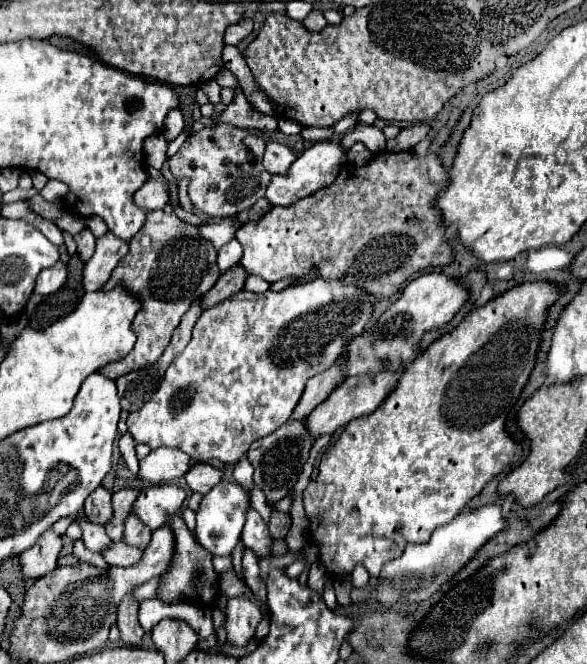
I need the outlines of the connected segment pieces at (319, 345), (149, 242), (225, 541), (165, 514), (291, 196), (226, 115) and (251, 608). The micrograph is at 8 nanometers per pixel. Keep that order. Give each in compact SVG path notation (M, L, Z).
M315 278L281 292L237 292L229 302L215 304L199 316L191 342L175 356L157 392L141 410L129 414L129 432L137 444L149 444L151 448L171 446L199 460L219 458L225 464L239 462L257 438L271 434L289 420L307 380L327 370L343 354L345 346L365 332L371 324L373 306L373 294L353 284L345 286L337 278Z
M149 212L145 226L129 240L127 256L113 270L109 282L103 288L111 290L117 284L125 284L133 294L141 298L143 308L133 320L137 342L125 360L111 362L109 366L105 366L105 370L101 370L101 374L105 374L107 378L119 378L125 372L155 364L169 344L173 330L179 326L181 316L189 310L191 302L209 292L215 286L217 278L217 250L199 234L197 226L181 220L175 212Z
M221 482L209 494L203 496L201 508L197 510L197 538L199 544L217 556L229 556L241 538L241 530L245 524L245 514L249 510L249 494L237 482Z
M159 484L141 490L139 500L133 506L133 514L137 514L151 530L157 530L167 524L171 516L181 514L187 492L173 484Z
M325 140L325 142L315 142L311 148L307 148L295 162L293 162L293 168L289 170L287 176L273 176L273 182L269 184L269 190L265 194L265 198L275 204L275 206L289 206L325 186L329 186L341 166L347 162L347 152L345 148L339 144L339 140Z
M237 90L235 100L221 112L219 122L227 122L247 130L277 130L277 118L257 112L245 98L241 90Z
M231 598L227 604L227 640L233 646L245 646L261 620L261 610L249 598Z

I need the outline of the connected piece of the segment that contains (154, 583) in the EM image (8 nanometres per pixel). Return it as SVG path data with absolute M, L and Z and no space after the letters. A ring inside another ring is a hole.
M161 576L138 586L137 590L134 590L134 596L139 601L155 598L155 596L159 596L159 586L161 586Z

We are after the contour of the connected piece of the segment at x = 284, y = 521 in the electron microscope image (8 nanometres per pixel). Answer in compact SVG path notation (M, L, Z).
M273 512L271 520L269 520L269 532L273 538L285 538L287 530L291 526L291 516L285 512Z

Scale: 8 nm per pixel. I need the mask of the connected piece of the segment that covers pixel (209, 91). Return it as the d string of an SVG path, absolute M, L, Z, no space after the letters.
M209 80L209 82L203 84L201 88L203 88L203 92L207 94L209 102L213 102L213 104L219 104L219 102L221 102L221 86L219 86L215 80Z

